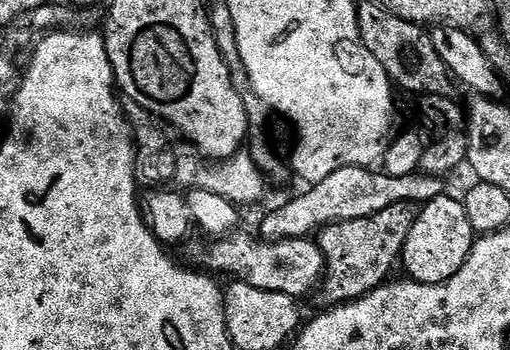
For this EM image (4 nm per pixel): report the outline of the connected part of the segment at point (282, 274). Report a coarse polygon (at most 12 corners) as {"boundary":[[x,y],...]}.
{"boundary":[[244,230],[185,245],[197,269],[295,300],[321,285],[317,241],[267,242]]}

